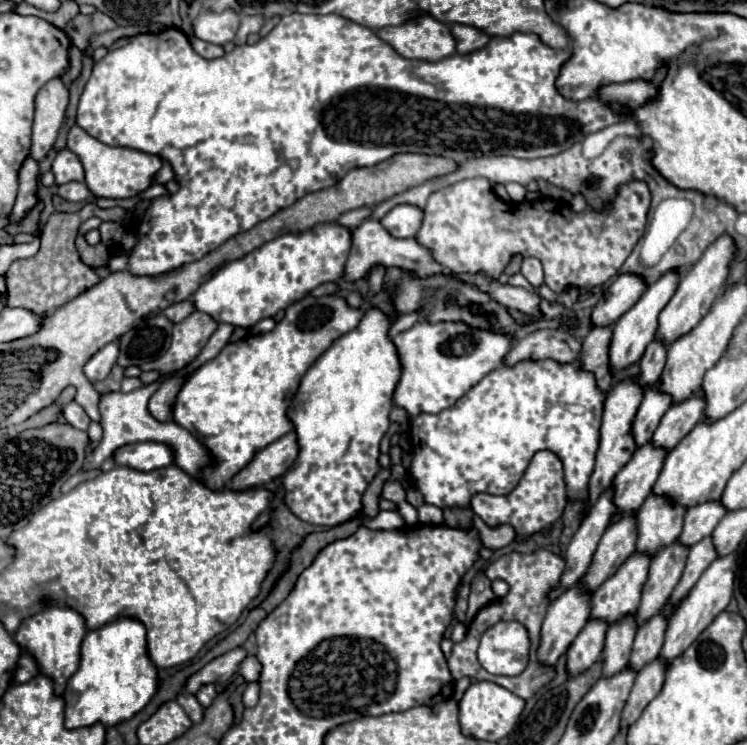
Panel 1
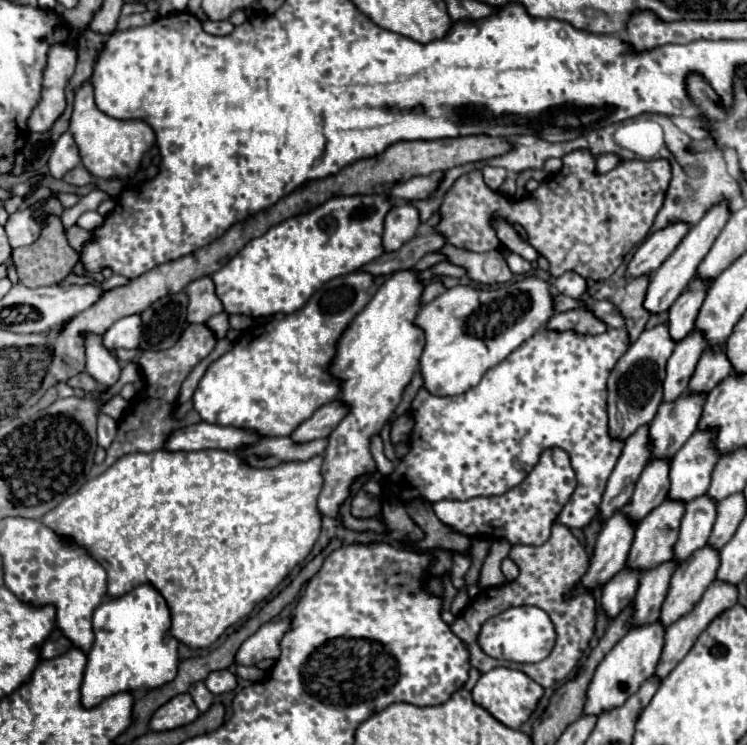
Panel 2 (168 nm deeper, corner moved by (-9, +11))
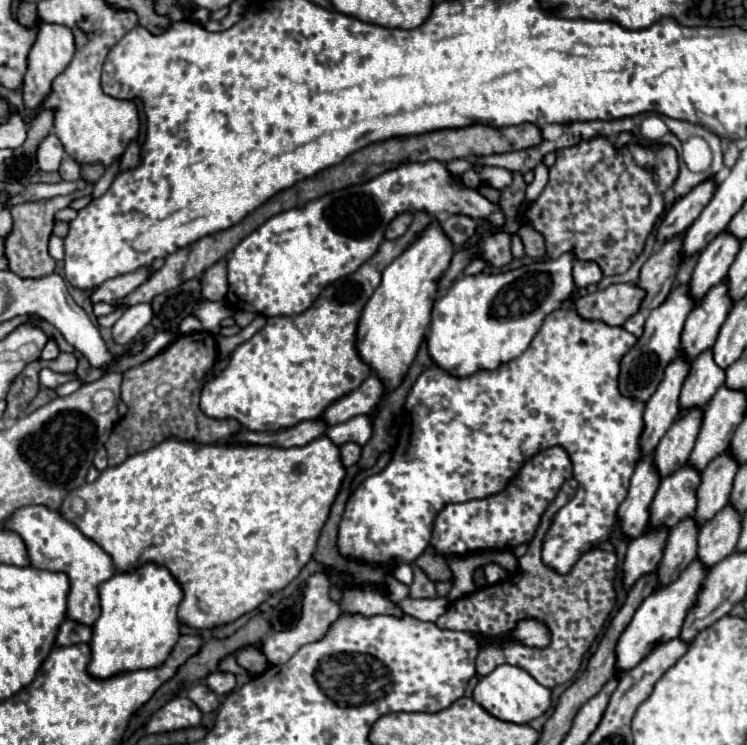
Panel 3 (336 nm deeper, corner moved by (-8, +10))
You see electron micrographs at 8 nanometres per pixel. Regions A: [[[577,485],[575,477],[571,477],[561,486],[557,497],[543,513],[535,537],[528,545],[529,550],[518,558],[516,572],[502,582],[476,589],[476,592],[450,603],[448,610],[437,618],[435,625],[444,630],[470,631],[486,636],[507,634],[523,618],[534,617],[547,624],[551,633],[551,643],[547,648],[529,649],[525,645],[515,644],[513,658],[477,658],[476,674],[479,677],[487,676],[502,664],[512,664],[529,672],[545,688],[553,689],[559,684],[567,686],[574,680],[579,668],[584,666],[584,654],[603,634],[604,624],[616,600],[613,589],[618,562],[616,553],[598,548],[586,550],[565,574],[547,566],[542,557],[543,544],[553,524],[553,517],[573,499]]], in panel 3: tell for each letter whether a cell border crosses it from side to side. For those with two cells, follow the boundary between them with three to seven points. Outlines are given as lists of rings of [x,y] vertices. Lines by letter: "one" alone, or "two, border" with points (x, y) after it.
A: one

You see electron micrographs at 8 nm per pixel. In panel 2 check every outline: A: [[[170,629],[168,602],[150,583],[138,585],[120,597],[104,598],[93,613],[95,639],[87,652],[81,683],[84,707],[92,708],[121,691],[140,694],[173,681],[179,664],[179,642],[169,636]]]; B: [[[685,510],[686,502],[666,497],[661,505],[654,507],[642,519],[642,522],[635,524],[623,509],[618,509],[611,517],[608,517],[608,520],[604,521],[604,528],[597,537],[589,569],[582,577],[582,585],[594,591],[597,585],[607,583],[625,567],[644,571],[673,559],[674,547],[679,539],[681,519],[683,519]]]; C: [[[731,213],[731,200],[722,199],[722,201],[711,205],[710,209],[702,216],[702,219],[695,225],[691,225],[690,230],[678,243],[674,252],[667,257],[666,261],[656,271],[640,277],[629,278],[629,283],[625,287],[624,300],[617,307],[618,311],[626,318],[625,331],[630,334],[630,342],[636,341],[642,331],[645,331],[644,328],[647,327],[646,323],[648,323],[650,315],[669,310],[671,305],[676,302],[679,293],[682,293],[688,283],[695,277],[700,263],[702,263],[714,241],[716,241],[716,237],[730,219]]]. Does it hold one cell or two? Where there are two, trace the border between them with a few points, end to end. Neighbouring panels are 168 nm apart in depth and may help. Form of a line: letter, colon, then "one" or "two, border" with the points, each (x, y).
A: one
B: two, border (637, 524), (625, 563), (626, 566)
C: two, border (651, 274), (642, 305), (653, 313)

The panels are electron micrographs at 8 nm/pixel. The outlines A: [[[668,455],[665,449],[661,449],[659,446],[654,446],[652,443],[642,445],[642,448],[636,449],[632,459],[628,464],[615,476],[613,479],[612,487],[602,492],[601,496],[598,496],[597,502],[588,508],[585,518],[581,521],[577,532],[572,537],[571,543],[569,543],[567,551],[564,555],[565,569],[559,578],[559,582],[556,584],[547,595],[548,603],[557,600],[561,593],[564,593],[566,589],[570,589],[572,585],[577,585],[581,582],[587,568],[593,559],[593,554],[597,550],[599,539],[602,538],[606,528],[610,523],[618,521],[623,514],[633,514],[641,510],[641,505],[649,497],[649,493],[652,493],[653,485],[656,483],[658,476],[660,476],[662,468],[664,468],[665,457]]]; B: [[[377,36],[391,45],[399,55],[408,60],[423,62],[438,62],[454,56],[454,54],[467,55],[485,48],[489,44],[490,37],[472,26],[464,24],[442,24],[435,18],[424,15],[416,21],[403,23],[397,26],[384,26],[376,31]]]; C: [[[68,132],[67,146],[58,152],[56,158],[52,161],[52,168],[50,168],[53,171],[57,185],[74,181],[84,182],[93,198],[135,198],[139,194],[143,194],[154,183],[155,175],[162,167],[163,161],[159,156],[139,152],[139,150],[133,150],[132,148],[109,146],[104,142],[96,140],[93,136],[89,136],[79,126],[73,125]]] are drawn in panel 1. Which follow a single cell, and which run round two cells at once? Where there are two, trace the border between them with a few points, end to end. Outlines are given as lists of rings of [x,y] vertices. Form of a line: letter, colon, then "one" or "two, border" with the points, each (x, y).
A: two, border (612, 487), (614, 511), (610, 516), (610, 522)
B: two, border (450, 25), (453, 39), (456, 53)
C: two, border (66, 147), (81, 162), (84, 170), (84, 181)

